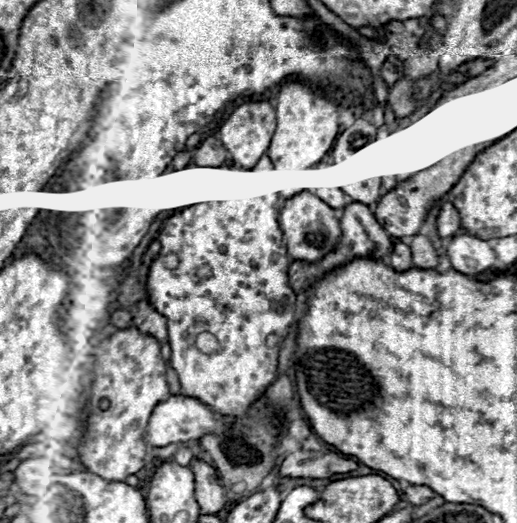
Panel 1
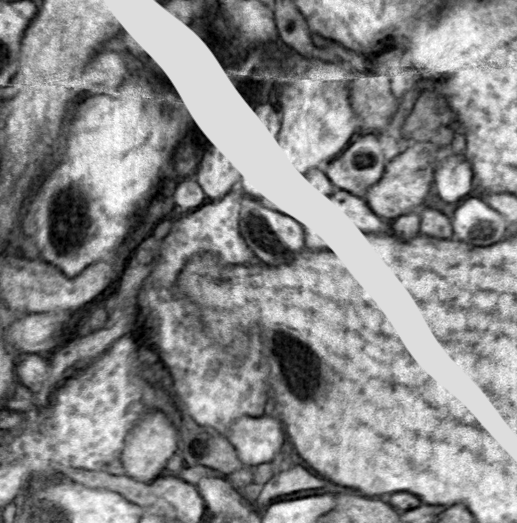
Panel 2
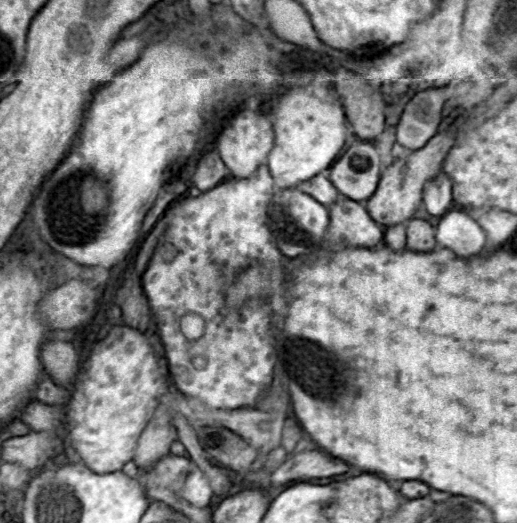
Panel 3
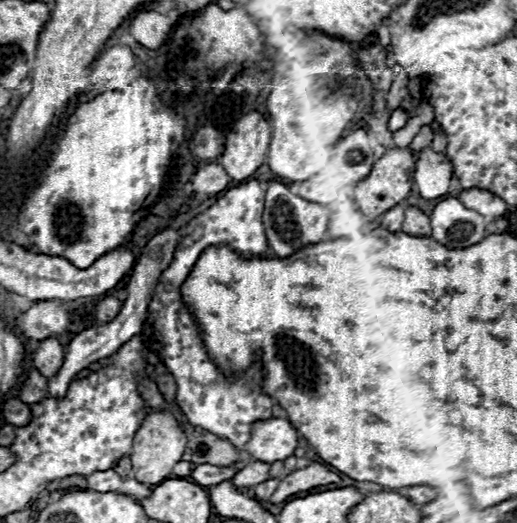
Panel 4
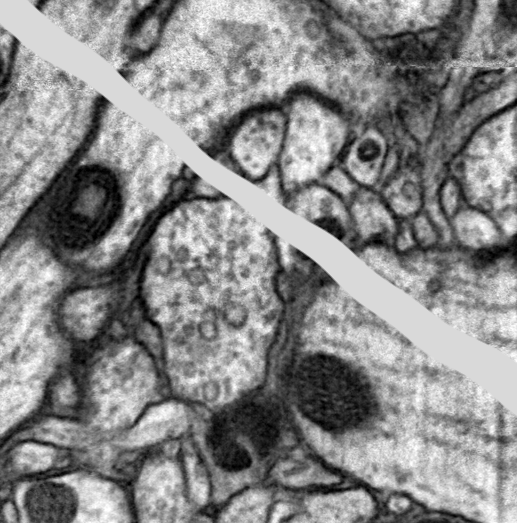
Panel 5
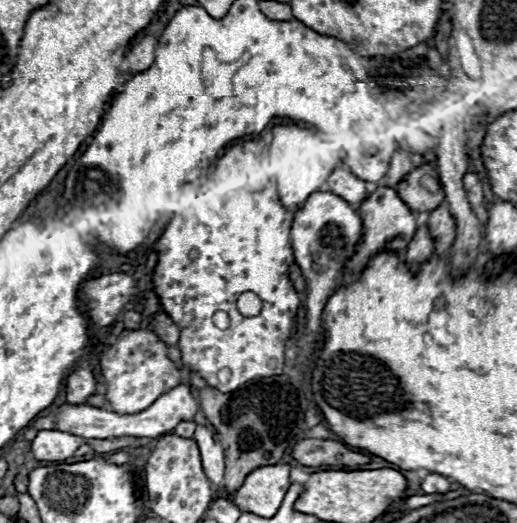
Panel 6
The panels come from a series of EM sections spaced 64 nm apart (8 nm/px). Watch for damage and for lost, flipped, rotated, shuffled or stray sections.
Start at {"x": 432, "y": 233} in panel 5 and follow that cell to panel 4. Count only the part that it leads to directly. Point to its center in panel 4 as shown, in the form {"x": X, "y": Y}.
{"x": 416, "y": 223}

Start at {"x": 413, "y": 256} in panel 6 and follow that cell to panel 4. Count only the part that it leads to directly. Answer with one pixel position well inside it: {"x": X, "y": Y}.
{"x": 392, "y": 219}

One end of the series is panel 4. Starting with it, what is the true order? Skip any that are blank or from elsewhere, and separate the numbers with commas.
4, 2, 3, 1, 5, 6

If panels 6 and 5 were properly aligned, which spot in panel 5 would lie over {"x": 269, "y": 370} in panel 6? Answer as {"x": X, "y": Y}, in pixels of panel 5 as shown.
{"x": 253, "y": 382}

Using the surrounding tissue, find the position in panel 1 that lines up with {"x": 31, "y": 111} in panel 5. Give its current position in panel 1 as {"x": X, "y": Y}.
{"x": 35, "y": 98}

